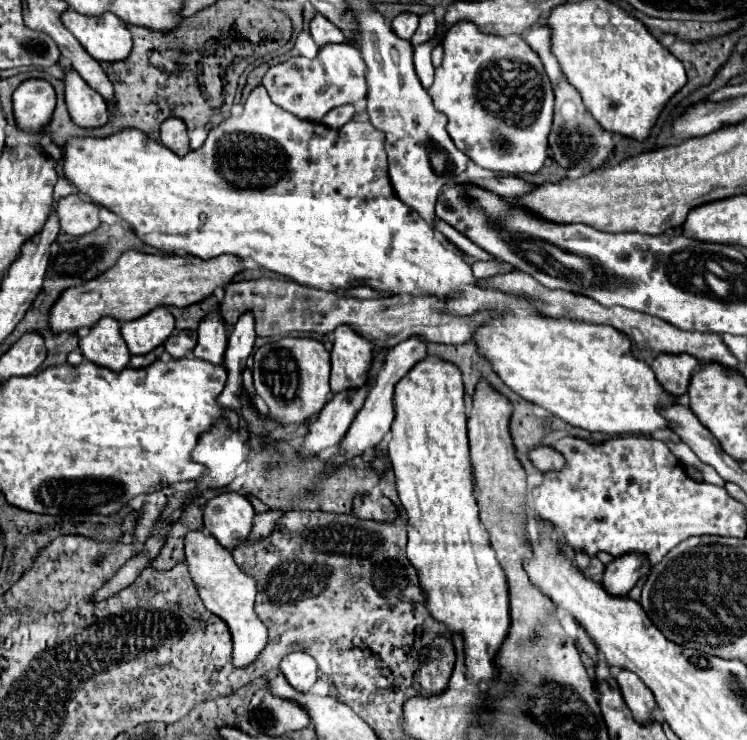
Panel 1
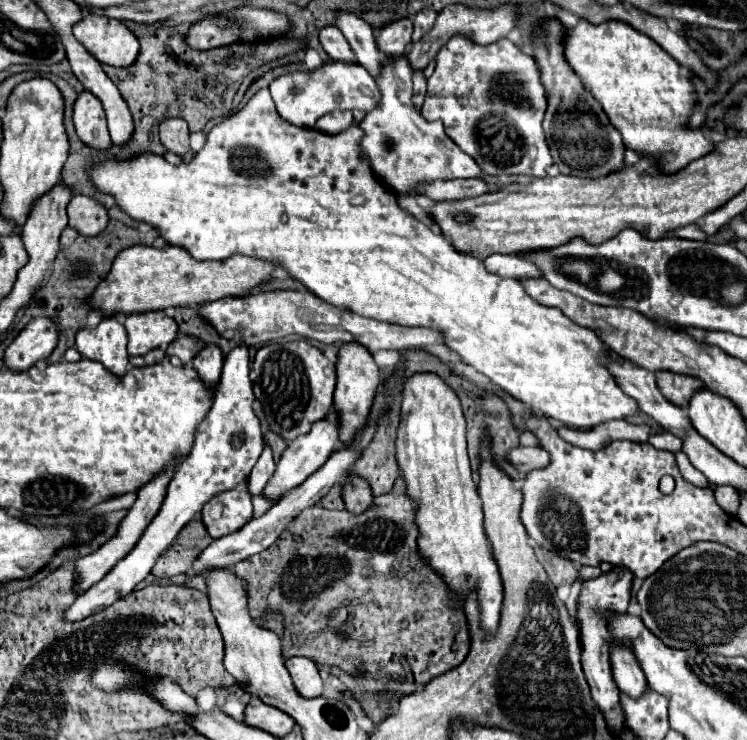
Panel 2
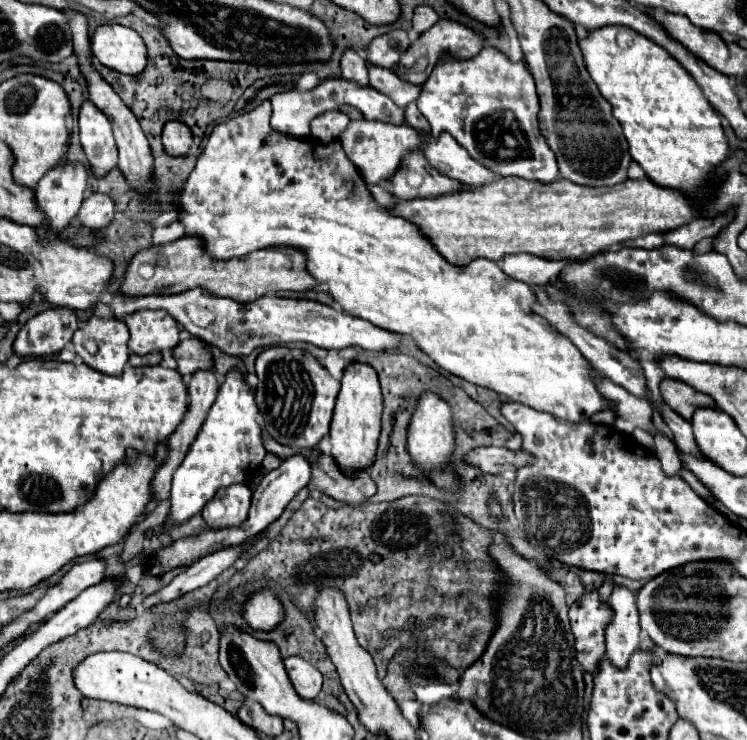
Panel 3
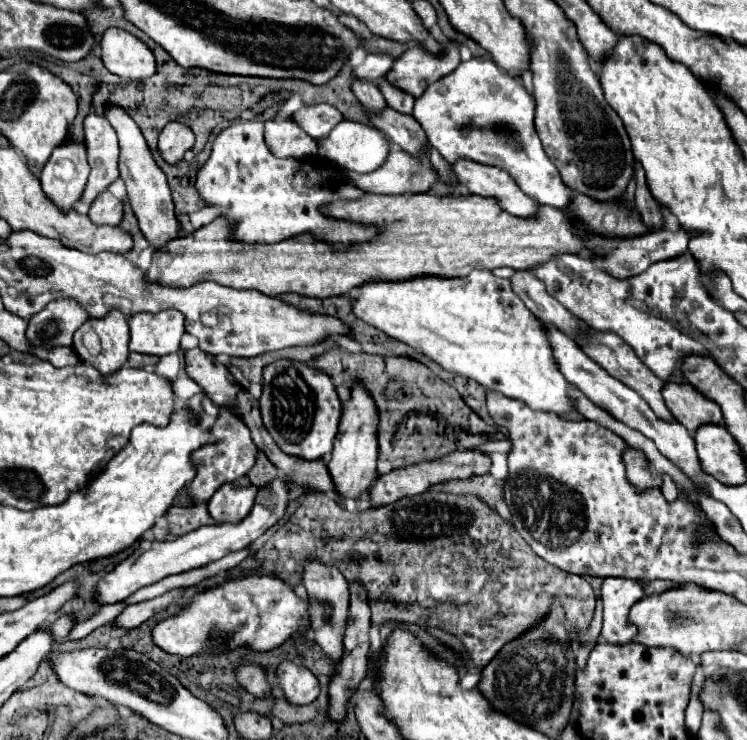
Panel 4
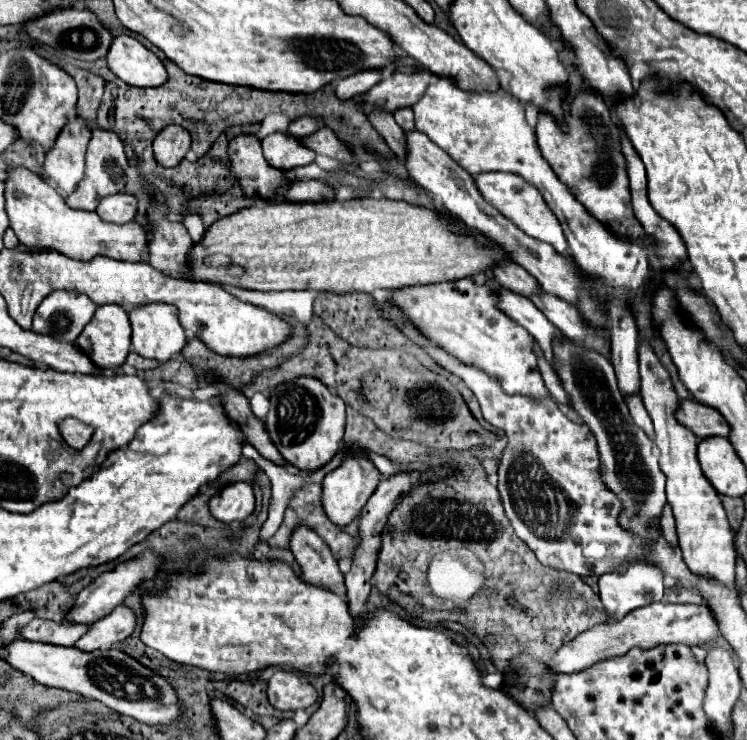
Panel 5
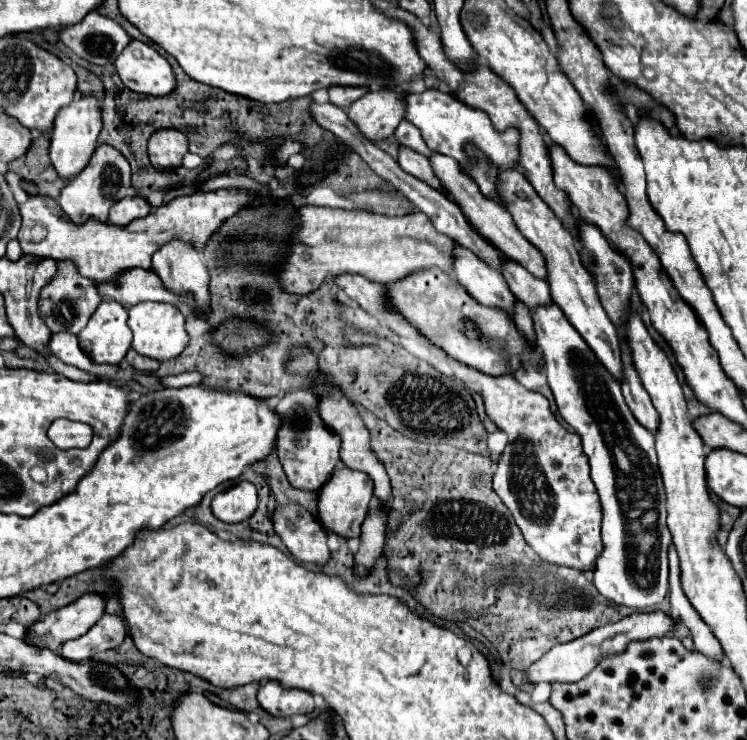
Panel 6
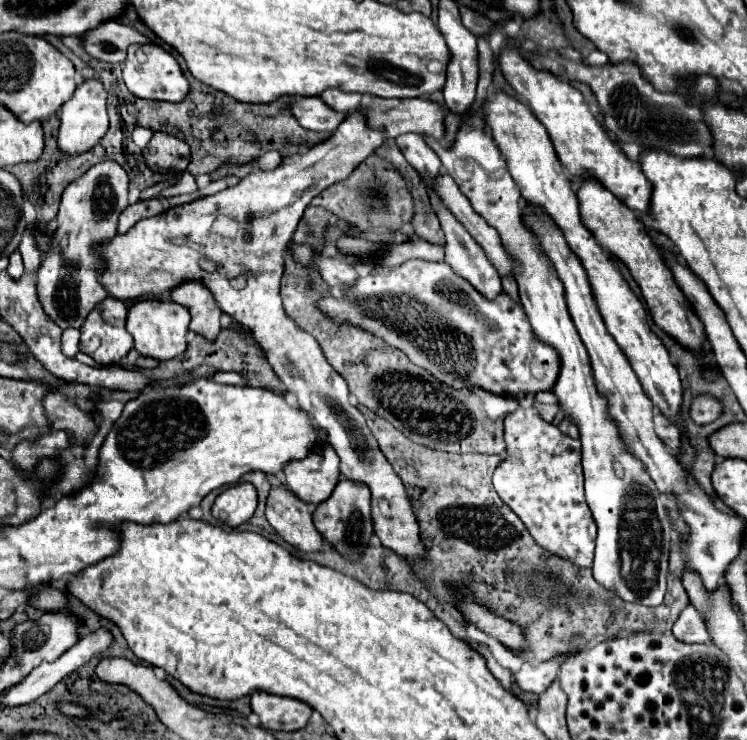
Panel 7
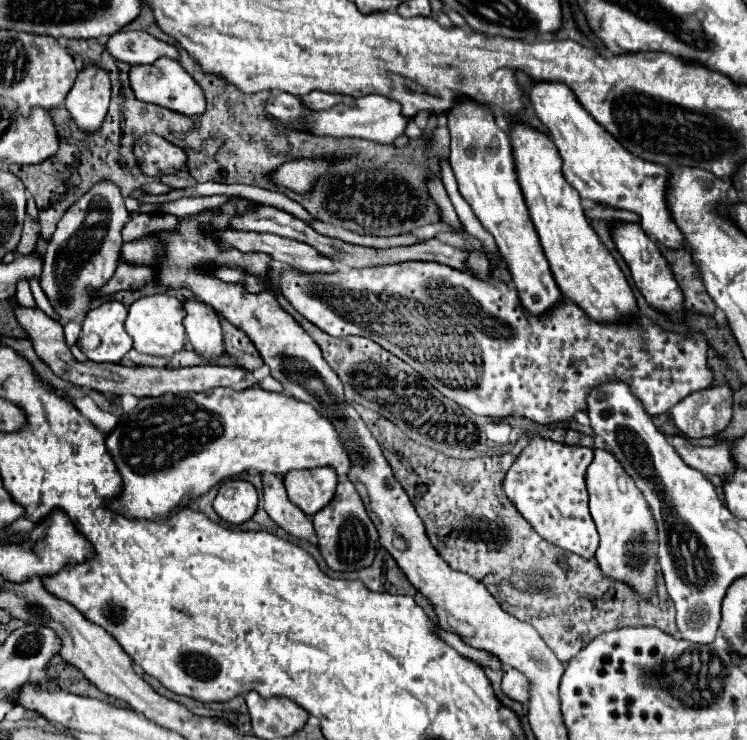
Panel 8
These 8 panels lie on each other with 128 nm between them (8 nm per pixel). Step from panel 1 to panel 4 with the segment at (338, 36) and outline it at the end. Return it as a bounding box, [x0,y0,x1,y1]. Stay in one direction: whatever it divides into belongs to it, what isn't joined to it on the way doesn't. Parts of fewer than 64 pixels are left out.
[350,76,386,110]

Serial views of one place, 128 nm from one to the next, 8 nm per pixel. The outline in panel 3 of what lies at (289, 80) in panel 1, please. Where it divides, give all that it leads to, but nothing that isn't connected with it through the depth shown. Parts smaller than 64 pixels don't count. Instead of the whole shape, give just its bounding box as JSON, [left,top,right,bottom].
[270,78,404,138]

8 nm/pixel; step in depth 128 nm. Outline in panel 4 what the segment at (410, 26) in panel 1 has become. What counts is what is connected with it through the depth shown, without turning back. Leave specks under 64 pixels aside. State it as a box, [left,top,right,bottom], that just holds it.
[354,52,394,82]

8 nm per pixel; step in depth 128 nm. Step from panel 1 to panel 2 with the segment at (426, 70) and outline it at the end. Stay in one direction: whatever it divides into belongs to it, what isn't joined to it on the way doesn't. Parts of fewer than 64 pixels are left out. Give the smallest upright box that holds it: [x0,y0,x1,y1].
[414,70,426,108]

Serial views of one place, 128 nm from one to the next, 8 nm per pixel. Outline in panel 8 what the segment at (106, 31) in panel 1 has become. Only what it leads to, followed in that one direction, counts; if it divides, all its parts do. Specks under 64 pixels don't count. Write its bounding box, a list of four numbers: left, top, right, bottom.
[130,60,206,116]

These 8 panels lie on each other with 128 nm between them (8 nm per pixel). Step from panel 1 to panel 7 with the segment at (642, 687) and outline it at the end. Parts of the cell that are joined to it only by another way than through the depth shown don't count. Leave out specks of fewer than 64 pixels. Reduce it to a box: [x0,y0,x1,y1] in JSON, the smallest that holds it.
[436,118,672,606]

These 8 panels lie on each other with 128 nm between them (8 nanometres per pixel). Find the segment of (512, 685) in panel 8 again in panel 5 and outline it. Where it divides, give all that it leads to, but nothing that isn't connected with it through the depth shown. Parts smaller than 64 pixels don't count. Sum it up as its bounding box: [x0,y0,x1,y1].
[550,604,720,674]

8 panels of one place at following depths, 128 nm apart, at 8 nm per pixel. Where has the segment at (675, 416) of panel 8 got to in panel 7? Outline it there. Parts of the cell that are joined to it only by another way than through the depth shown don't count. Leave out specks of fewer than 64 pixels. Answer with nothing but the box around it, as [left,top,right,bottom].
[690,394,722,424]

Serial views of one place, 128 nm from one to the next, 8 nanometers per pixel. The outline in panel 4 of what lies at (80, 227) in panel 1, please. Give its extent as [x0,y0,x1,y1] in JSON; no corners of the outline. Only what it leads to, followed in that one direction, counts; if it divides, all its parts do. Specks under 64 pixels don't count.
[88,190,122,226]

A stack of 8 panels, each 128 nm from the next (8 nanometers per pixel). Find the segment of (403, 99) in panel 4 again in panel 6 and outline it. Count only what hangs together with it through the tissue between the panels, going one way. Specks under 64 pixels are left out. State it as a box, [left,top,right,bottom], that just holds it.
[394,120,430,156]

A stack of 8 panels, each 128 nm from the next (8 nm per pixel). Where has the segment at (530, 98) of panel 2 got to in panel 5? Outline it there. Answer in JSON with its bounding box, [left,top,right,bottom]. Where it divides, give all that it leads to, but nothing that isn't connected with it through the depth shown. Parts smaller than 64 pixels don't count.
[412,78,656,394]

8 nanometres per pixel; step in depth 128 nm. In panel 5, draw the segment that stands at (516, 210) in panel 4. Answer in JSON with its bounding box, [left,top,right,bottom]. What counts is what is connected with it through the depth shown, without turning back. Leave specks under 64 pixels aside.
[474,172,568,254]

